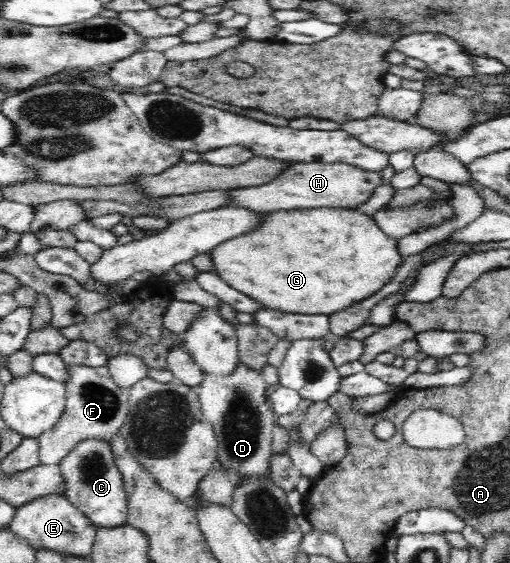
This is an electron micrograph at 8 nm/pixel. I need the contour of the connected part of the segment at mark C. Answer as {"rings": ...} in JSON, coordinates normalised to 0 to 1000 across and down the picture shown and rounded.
{"rings":[[[190,776],[165,780],[114,824],[125,845],[129,881],[188,938],[227,938],[251,931],[251,877],[216,787]]]}

